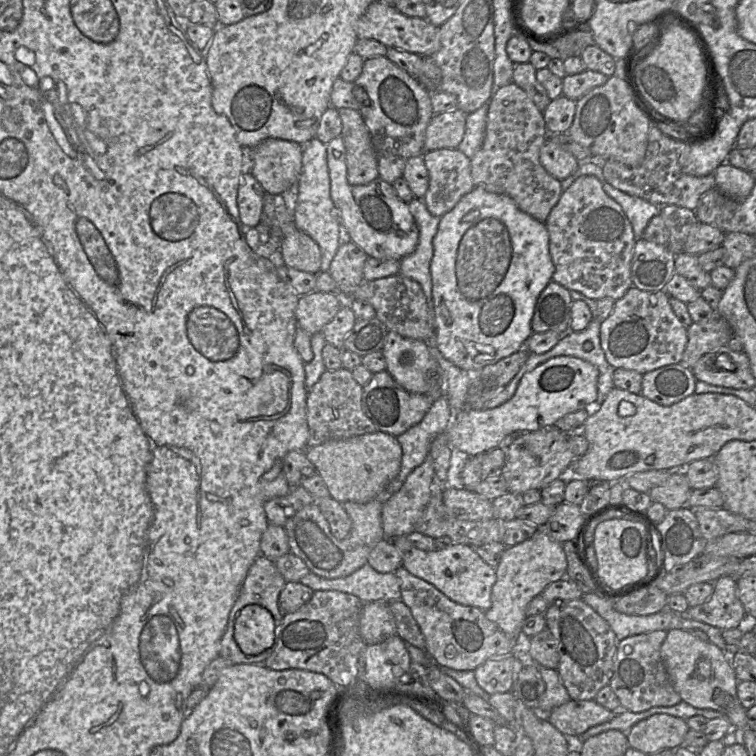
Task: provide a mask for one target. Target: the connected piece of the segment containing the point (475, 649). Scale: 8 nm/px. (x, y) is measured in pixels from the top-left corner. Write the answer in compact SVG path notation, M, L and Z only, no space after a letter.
M403 566L394 572L400 579L401 600L409 607L426 643L426 652L439 666L454 670L474 671L492 656L511 655L515 651L515 639L509 638L495 623L487 619L485 611L456 603L432 584L411 574Z

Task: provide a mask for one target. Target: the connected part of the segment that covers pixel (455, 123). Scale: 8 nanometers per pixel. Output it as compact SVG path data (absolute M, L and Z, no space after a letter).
M459 109L434 114L426 128L424 150L457 148L465 133L466 116Z

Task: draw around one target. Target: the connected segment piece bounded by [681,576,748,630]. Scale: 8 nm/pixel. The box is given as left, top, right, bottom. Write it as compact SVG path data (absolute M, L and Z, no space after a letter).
M733 576L717 579L713 582L713 593L706 602L689 607L681 614L721 630L746 627L748 624L745 609L737 595L737 580Z

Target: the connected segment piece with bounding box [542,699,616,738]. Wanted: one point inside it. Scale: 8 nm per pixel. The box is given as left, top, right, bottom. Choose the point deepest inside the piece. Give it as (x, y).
(575, 717)

